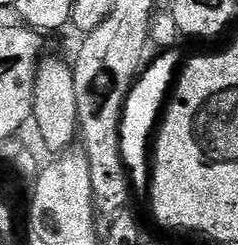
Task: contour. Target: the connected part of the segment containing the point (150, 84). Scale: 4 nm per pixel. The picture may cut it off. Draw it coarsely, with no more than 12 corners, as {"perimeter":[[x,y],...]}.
{"perimeter":[[165,51],[141,71],[122,109],[122,159],[149,191],[148,151],[183,65]]}

